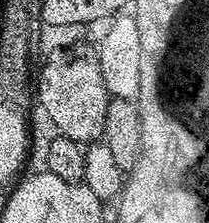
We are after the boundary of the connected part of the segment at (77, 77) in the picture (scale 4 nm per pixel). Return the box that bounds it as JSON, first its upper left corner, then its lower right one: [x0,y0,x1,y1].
[36,61,111,145]

